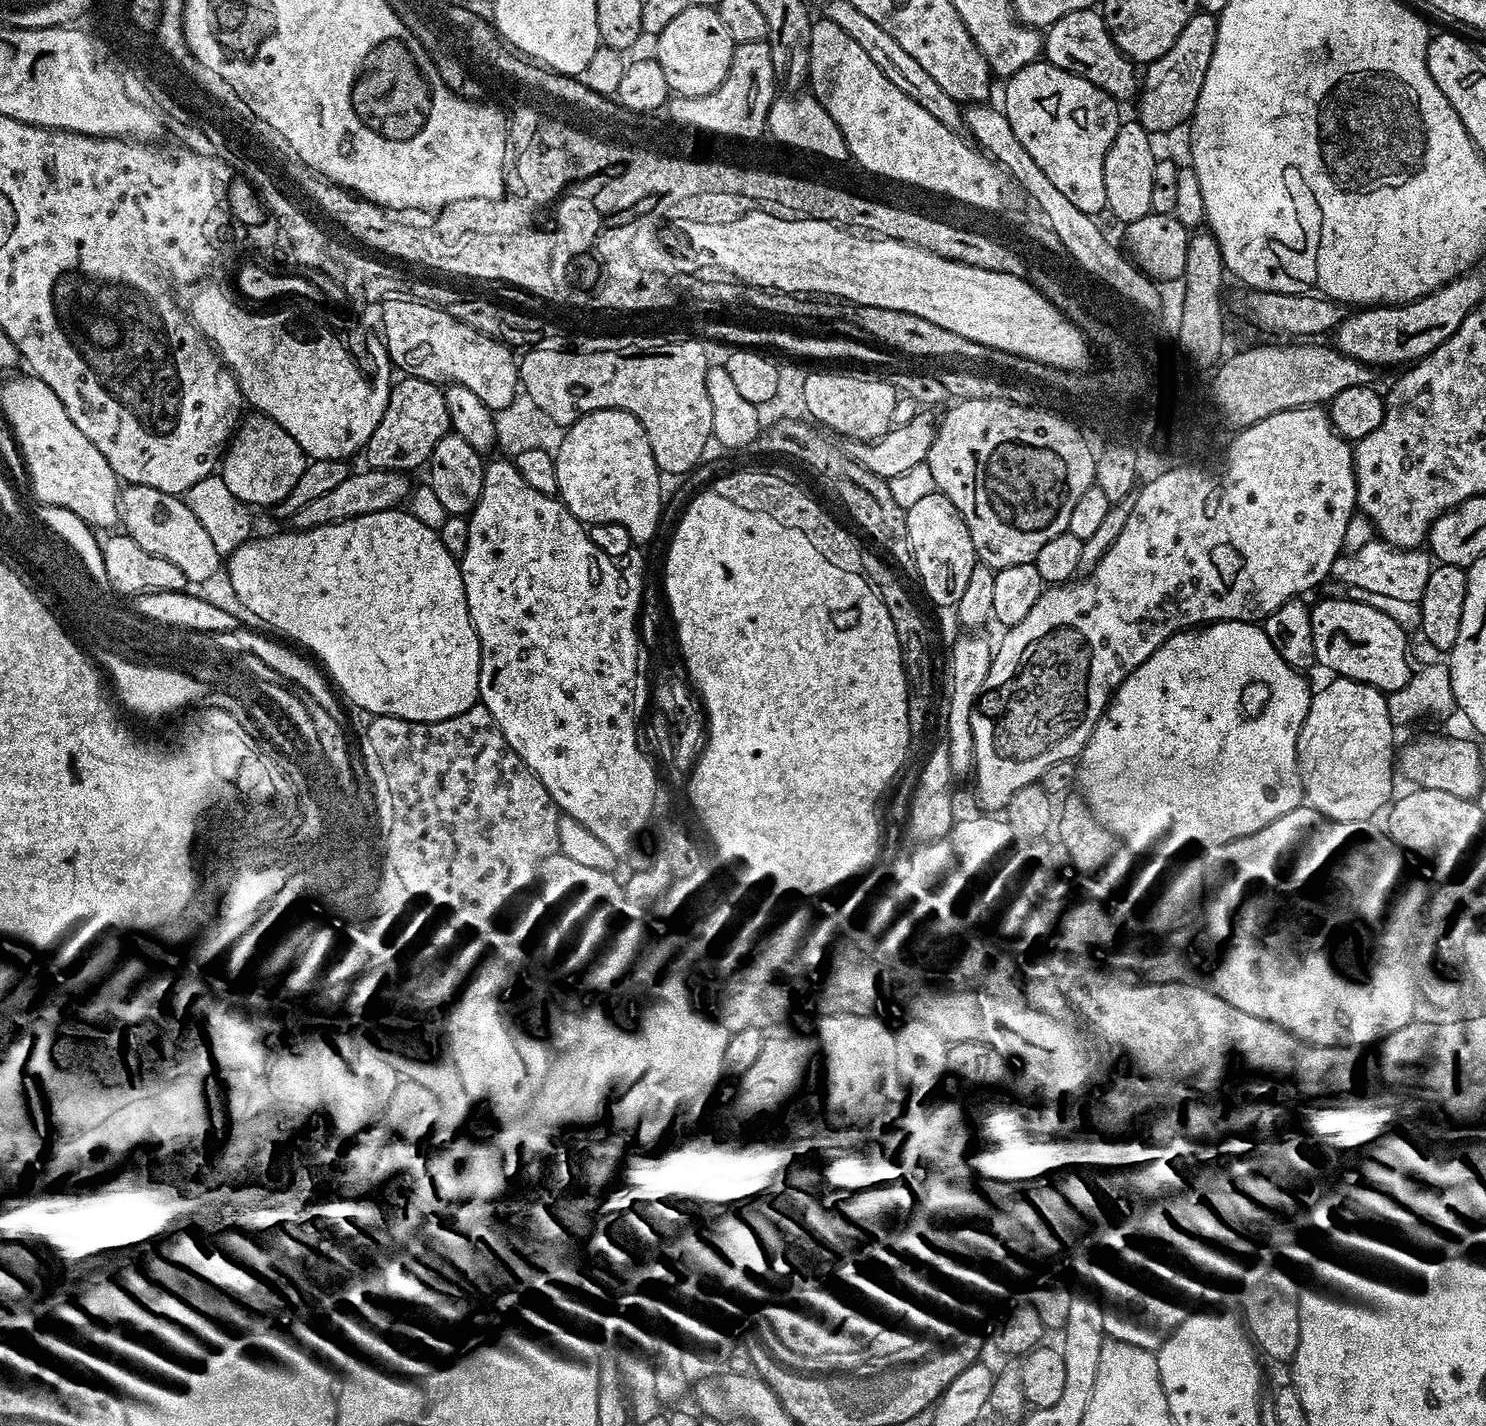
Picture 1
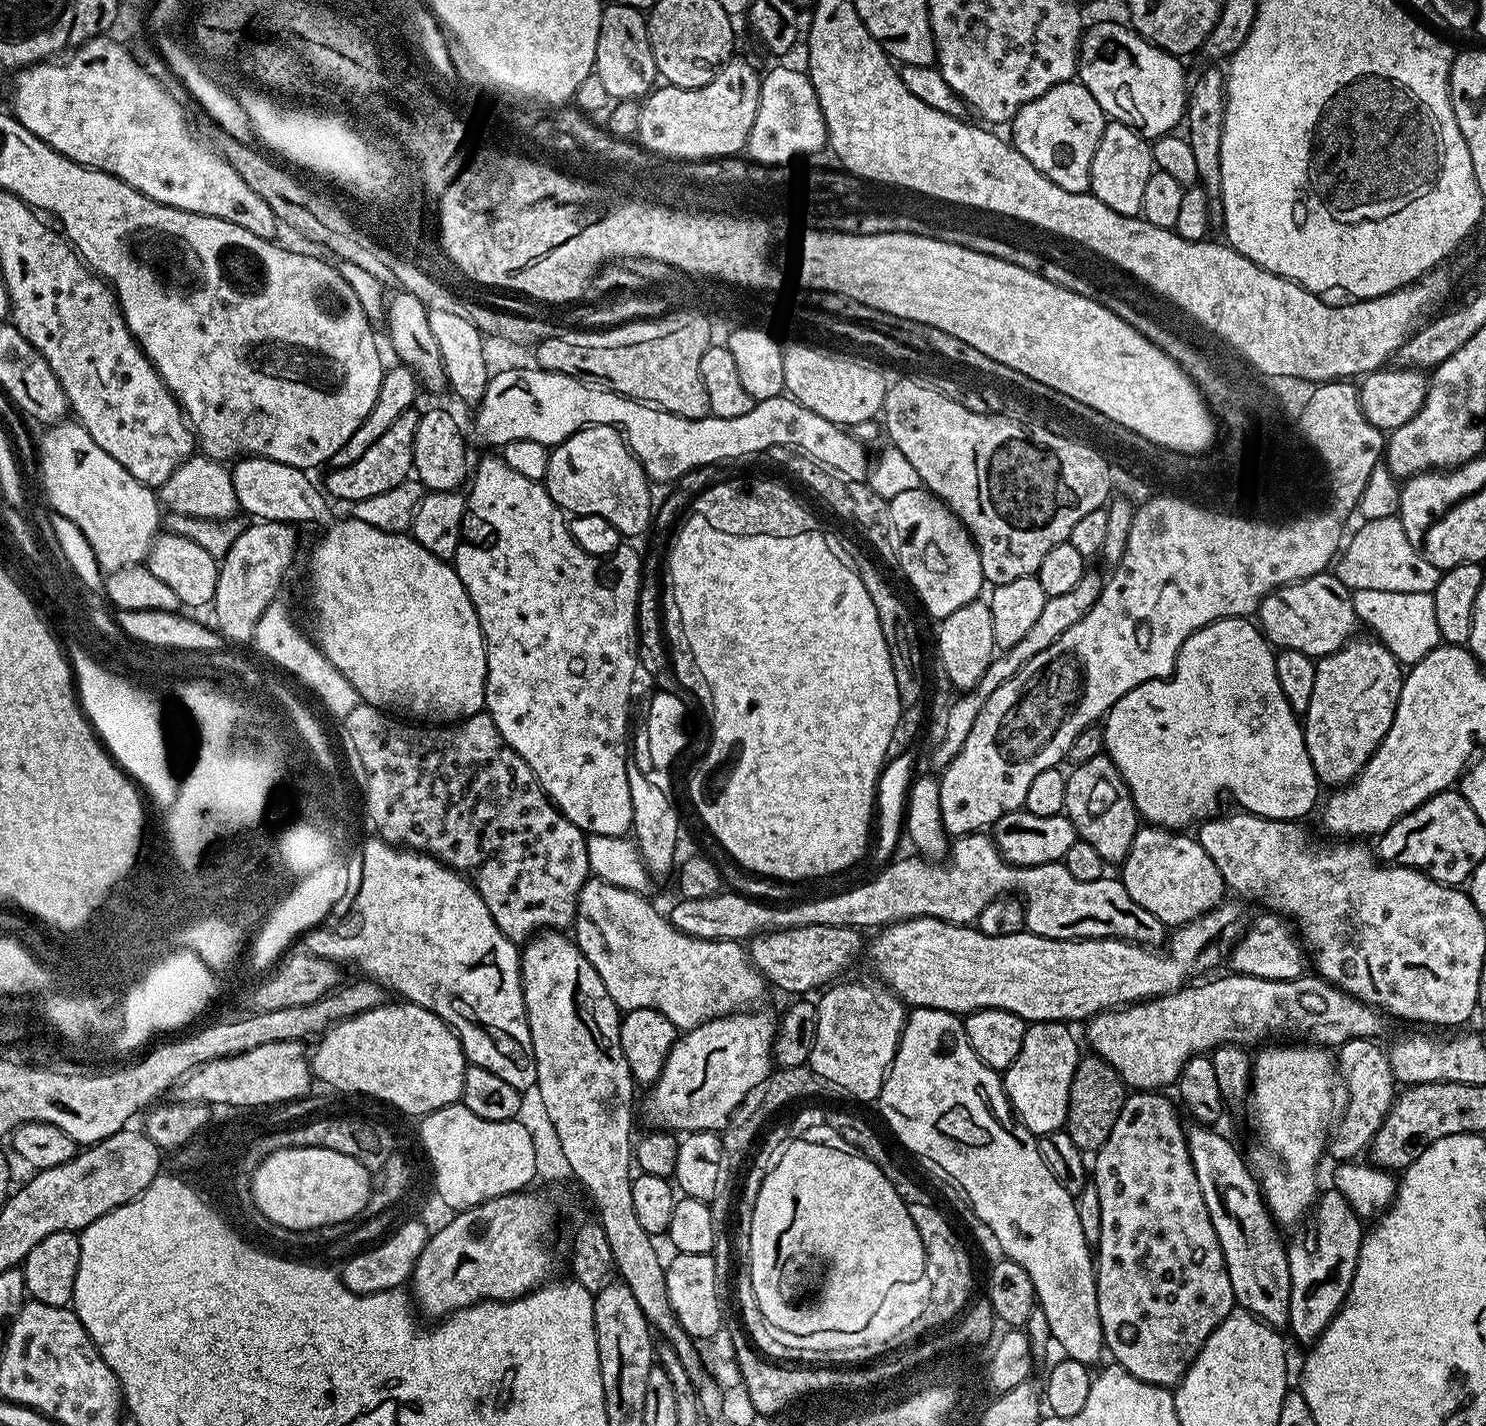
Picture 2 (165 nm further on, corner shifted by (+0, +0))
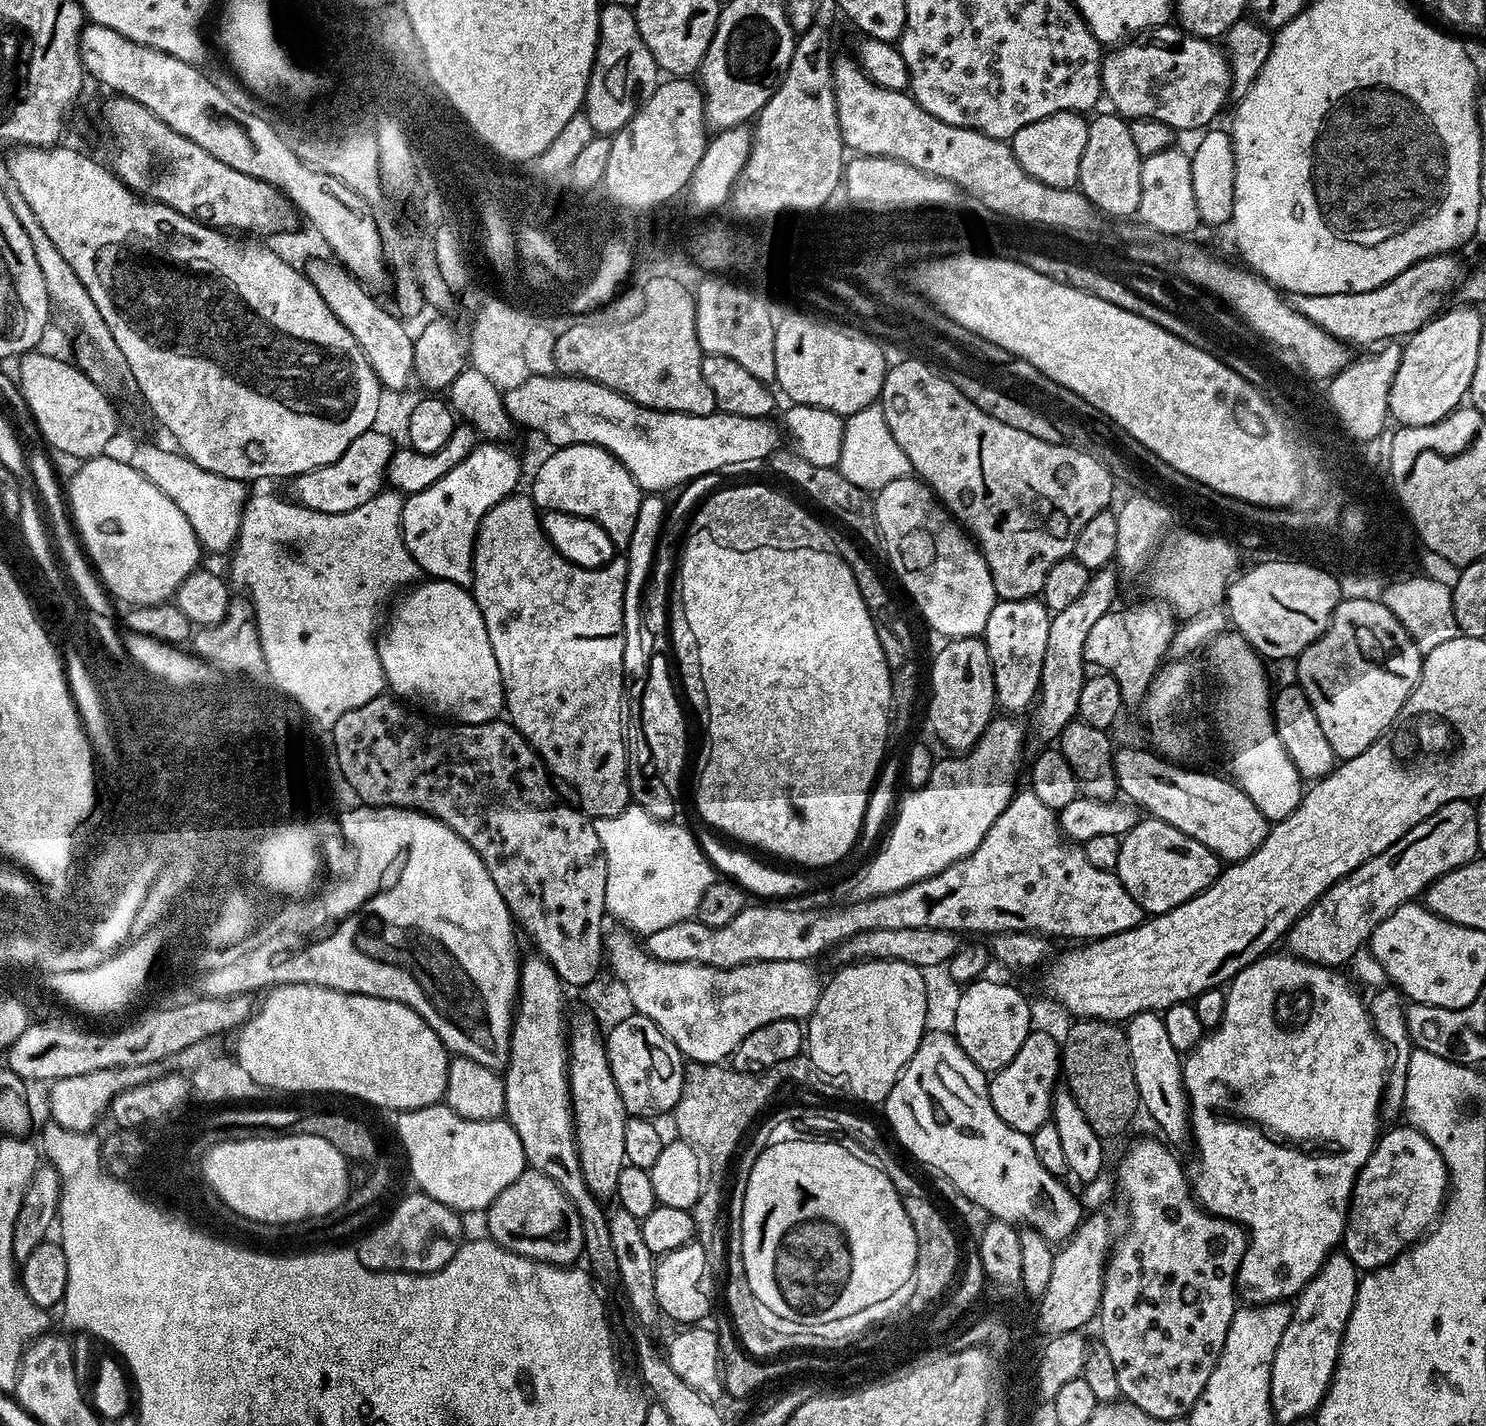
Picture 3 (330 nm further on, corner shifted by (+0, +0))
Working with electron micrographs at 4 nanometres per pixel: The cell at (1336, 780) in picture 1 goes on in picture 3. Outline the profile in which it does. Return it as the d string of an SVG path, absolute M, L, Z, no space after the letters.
M1341 599L1340 605L1334 610L1332 621L1329 622L1327 630L1305 652L1300 653L1295 664L1297 676L1295 679L1298 681L1300 689L1306 694L1306 698L1310 698L1310 706L1314 706L1314 714L1318 714L1318 723L1322 726L1322 734L1326 734L1326 742L1330 742L1330 750L1334 750L1337 761L1343 762L1362 754L1362 750L1366 750L1372 745L1394 722L1394 718L1402 710L1406 698L1410 698L1414 686L1420 680L1422 653L1412 641L1410 633L1403 628L1402 622L1381 601Z

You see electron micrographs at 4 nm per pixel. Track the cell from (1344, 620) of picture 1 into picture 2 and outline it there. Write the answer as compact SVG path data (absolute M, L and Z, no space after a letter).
M1319 572L1297 584L1287 584L1270 593L1258 609L1259 627L1277 649L1289 648L1319 658L1349 643L1358 619L1352 605L1352 592L1335 574Z

